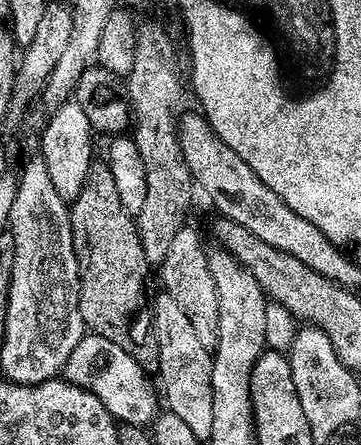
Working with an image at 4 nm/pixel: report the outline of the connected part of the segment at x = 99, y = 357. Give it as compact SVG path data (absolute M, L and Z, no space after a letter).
M89 332L83 336L66 364L63 376L70 384L79 385L95 393L111 416L120 423L144 427L151 423L158 413L159 394L150 375L138 366L121 346L110 342L103 335Z

